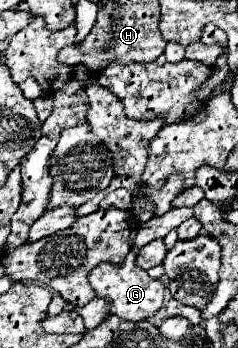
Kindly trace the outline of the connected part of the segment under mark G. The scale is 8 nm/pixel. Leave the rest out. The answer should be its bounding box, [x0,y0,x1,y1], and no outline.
[89,247,165,321]

